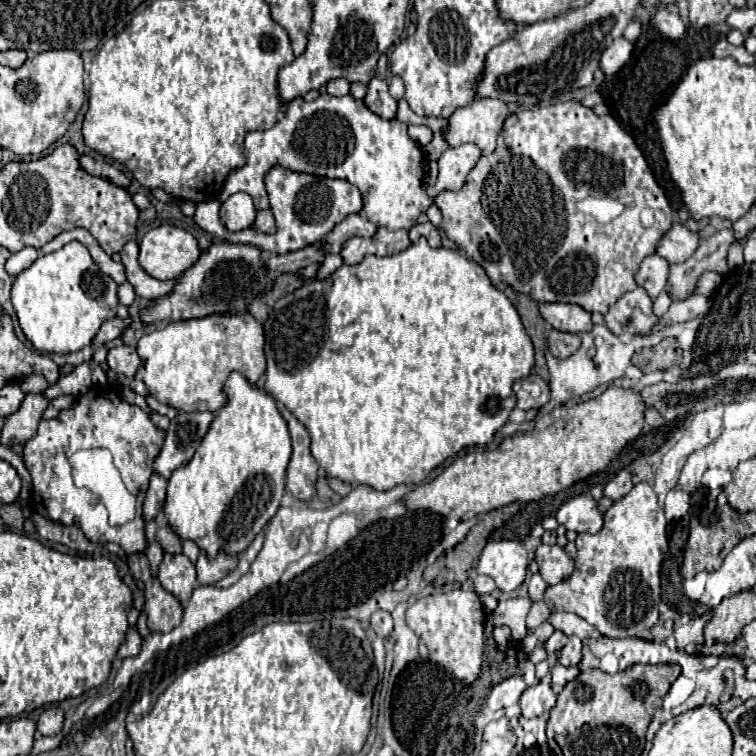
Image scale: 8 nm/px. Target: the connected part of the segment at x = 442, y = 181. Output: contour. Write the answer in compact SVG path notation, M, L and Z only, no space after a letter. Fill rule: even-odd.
M460 144L456 148L448 148L438 160L438 178L432 186L426 186L426 194L436 198L444 190L460 190L480 154L482 150L476 144Z

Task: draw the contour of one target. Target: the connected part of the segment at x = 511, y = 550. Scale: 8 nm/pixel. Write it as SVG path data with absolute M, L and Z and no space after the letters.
M490 540L480 556L478 574L494 578L502 592L516 590L528 570L528 552L520 540Z

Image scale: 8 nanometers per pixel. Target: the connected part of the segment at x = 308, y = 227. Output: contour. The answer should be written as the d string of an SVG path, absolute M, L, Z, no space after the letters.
M276 166L266 174L264 182L266 182L268 198L272 198L274 206L290 206L288 212L286 210L274 212L276 226L278 226L276 234L270 234L270 236L256 234L258 238L254 240L242 240L242 234L232 234L228 240L248 242L272 254L286 254L286 252L294 252L320 242L348 214L356 214L362 210L362 196L358 188L350 184L348 180L330 180L330 178L320 178L310 174L298 174L282 166Z

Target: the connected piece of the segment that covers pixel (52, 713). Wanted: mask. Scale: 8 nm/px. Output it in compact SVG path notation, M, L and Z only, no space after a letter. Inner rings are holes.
M50 706L40 714L36 730L40 730L42 736L56 736L62 730L62 722L64 722L64 712L58 706Z

